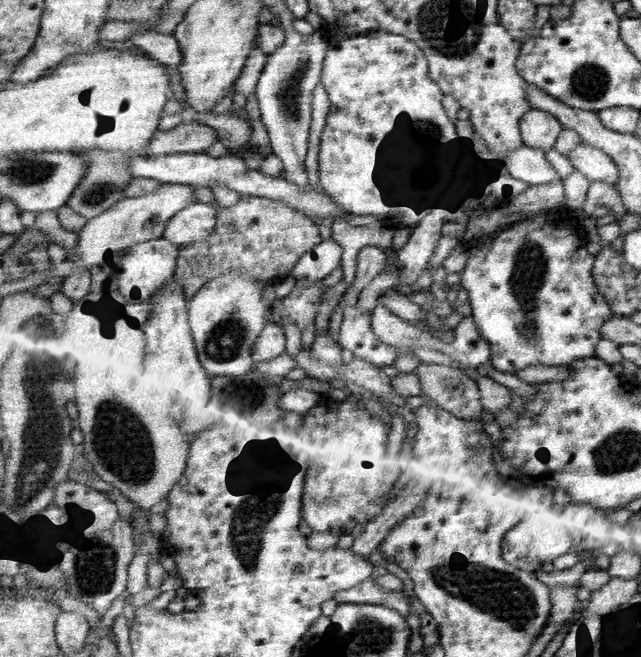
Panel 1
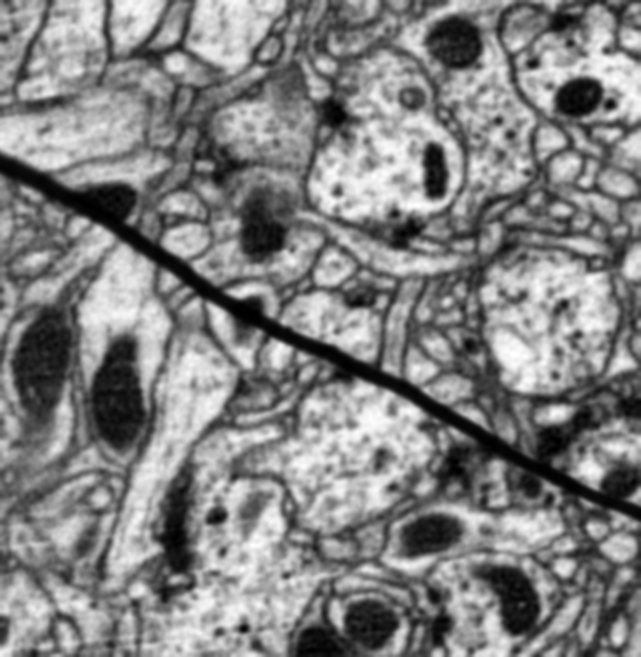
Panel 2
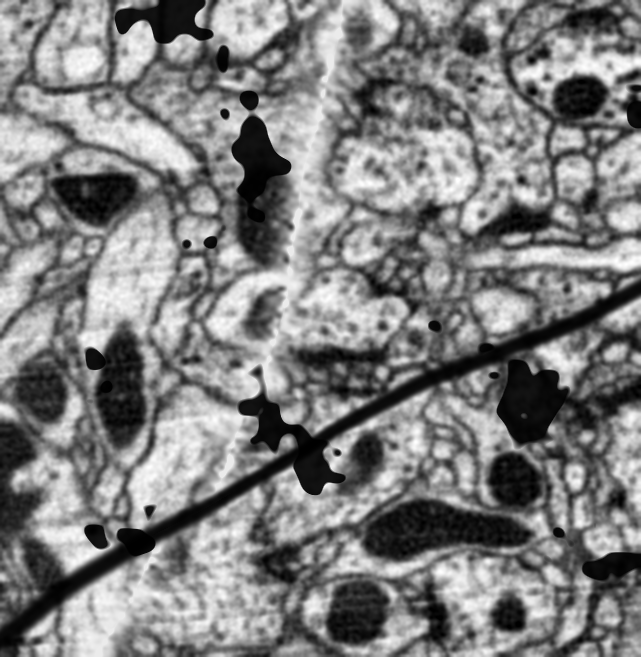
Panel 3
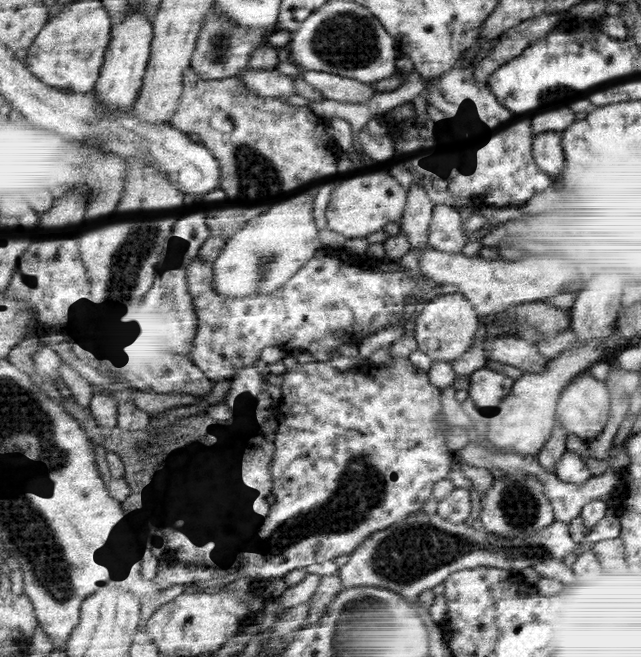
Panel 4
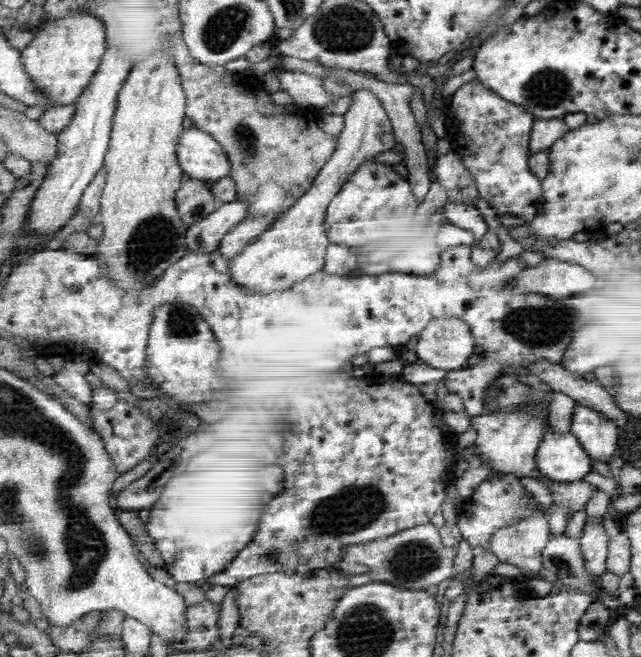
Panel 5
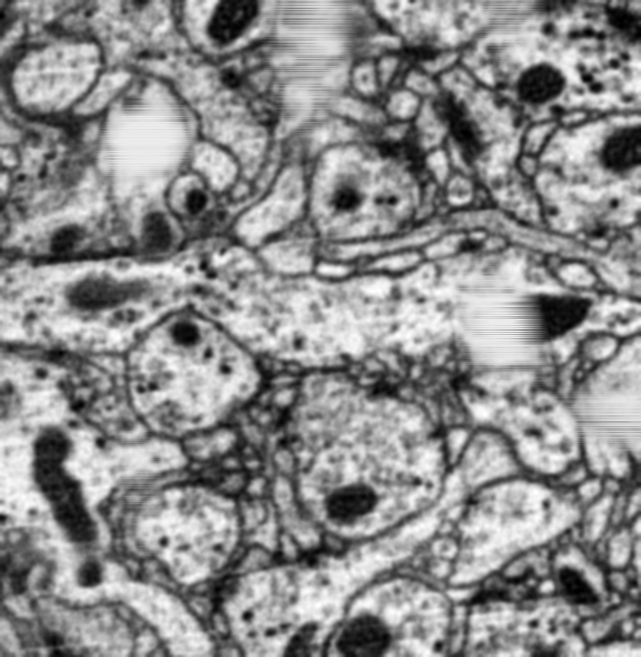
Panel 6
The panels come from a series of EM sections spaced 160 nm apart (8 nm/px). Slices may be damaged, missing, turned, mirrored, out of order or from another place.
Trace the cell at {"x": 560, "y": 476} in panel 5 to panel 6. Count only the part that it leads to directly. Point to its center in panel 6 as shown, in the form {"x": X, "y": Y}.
{"x": 547, "y": 436}

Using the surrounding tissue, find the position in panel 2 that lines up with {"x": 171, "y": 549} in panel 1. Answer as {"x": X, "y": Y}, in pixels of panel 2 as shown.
{"x": 168, "y": 536}

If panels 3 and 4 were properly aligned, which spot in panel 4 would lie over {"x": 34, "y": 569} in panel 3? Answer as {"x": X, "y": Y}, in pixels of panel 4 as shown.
{"x": 22, "y": 534}

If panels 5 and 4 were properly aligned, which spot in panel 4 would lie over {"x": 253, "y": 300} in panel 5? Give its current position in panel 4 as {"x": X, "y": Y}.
{"x": 249, "y": 285}

